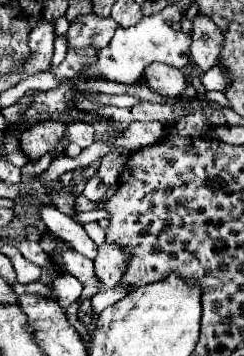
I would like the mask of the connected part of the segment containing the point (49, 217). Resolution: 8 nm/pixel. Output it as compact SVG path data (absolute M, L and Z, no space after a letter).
M39 205L39 215L41 221L47 225L47 229L59 237L63 237L65 241L69 241L75 251L79 251L81 255L89 257L91 261L97 257L97 245L93 243L93 239L85 233L83 225L77 223L75 219L63 215L61 211L57 211L53 205Z

